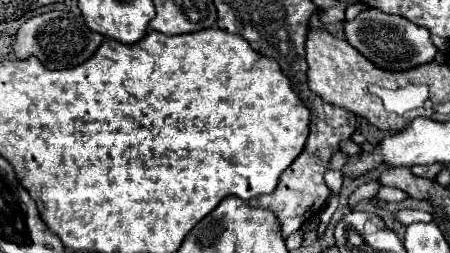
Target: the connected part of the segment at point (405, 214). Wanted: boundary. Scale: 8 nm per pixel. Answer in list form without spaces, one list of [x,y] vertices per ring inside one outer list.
[[[402,209],[396,213],[398,221],[404,223],[404,225],[410,225],[410,223],[418,223],[418,221],[434,221],[432,213],[428,211],[410,211],[410,209]]]

